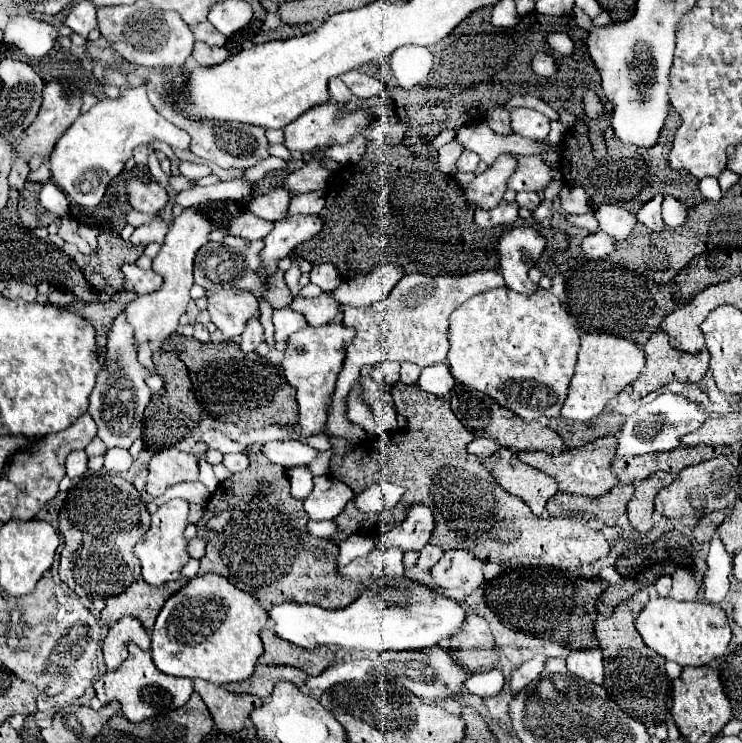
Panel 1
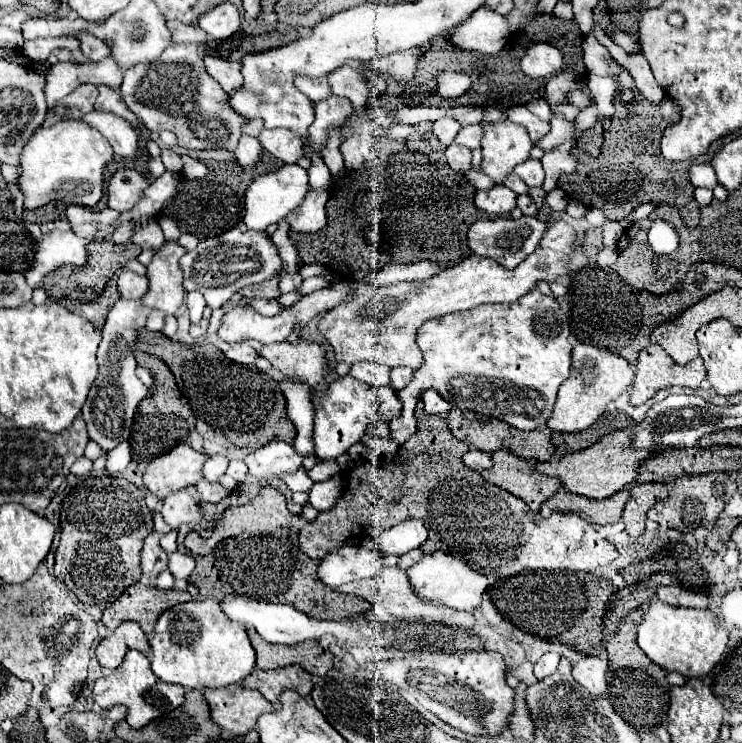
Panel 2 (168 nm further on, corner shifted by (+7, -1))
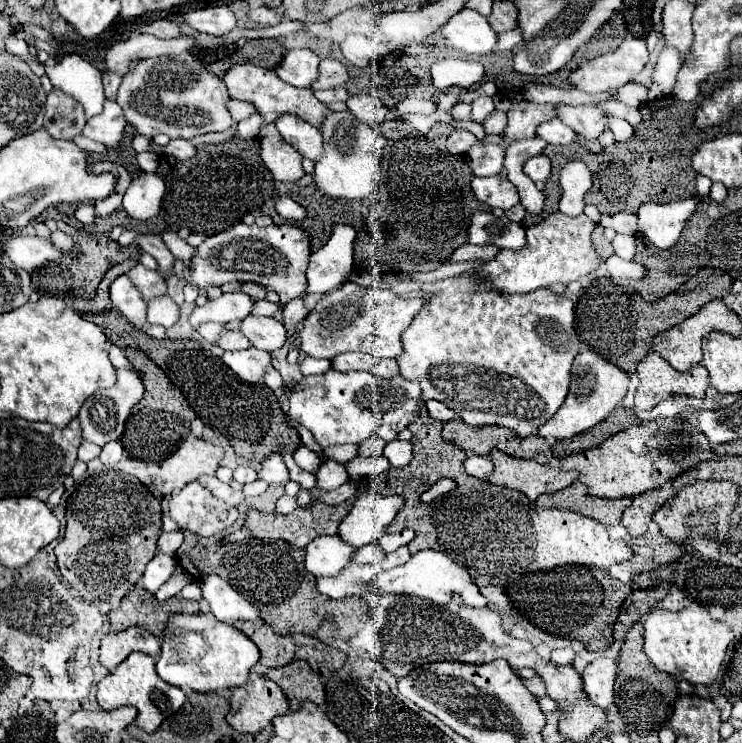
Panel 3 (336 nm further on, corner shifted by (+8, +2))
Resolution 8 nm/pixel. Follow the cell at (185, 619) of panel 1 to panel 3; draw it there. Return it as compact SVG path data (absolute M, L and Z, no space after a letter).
M212 613L172 615L162 637L162 653L156 659L158 675L176 687L196 693L240 687L248 681L250 669L258 663L258 647L232 625L224 625Z

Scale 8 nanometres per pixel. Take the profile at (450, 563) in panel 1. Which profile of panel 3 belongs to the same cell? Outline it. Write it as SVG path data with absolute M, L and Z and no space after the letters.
M420 551L412 555L412 559L396 569L390 571L380 571L376 579L370 583L370 591L376 593L404 593L404 595L414 595L414 597L424 597L430 599L438 605L444 605L452 599L454 593L458 593L466 605L470 607L486 607L486 597L478 591L478 587L472 583L468 571L454 563L448 555L442 555L438 551Z

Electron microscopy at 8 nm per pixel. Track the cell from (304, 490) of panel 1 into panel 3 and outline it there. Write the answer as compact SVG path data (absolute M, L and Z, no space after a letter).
M284 495L284 497L280 497L280 501L276 503L276 515L288 515L292 509L296 509L296 497L288 497L288 495Z

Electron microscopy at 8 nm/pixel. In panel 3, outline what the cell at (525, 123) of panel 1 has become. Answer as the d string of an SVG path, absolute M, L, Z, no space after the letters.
M552 119L552 121L542 123L538 127L538 135L546 143L556 143L556 145L572 145L576 141L576 131L572 131L560 119Z

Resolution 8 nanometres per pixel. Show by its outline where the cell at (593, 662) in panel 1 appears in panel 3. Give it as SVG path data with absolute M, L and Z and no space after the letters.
M600 657L584 669L584 691L590 701L606 709L614 703L614 679L618 673L618 663L614 659Z

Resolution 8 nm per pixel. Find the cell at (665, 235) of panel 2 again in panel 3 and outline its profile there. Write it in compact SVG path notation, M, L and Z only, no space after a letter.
M698 197L670 201L660 205L642 205L638 211L638 231L659 249L670 249L684 227L684 221L694 213Z

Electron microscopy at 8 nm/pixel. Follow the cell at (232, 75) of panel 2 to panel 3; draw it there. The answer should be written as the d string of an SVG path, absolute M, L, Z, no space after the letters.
M240 63L234 65L226 75L224 75L224 83L228 87L228 93L232 99L240 99L246 103L252 103L256 107L256 111L264 117L266 123L274 123L280 115L290 113L296 115L308 123L312 123L314 127L320 129L320 123L324 121L324 117L330 113L330 109L326 109L312 93L312 89L300 89L300 87L292 87L288 83L284 83L274 71L270 69L262 69L258 65L252 63Z

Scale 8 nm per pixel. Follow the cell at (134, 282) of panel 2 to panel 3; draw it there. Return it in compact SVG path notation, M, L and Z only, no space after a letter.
M120 275L110 285L110 299L132 327L142 329L146 325L146 303L138 293L138 289L132 287L128 275Z

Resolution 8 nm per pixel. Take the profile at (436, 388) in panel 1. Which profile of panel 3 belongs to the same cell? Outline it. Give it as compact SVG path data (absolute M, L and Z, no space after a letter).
M426 401L426 407L428 407L428 413L434 417L434 419L438 419L438 421L442 421L442 423L448 423L450 419L456 419L456 413L452 411L452 409L448 409L444 403L440 403L440 401Z

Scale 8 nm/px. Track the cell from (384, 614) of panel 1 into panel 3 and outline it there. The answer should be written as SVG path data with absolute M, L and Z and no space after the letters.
M206 575L196 585L202 591L202 599L208 601L210 611L216 615L218 621L232 625L234 621L252 621L252 623L262 623L258 609L248 603L242 595L238 595L224 579L218 575Z

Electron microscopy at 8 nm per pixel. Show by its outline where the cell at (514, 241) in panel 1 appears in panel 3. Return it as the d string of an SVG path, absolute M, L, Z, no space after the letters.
M486 211L472 215L468 241L474 245L494 243L502 249L520 249L526 243L526 229L506 217L496 217Z

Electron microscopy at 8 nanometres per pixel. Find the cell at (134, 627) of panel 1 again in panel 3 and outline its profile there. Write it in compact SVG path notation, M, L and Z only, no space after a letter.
M128 627L126 631L108 633L100 645L100 663L108 671L114 671L134 651L142 651L152 657L158 657L160 639L150 635L142 627Z

